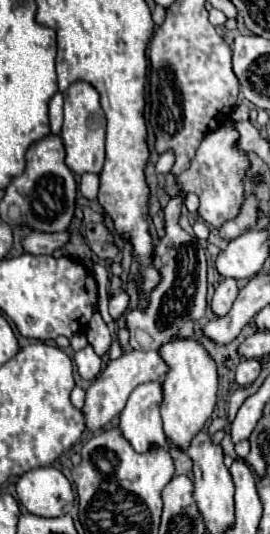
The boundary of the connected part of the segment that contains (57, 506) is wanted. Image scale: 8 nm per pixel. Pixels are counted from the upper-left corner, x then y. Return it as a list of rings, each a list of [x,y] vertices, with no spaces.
[[[35,468],[17,482],[19,502],[35,516],[59,518],[71,512],[75,494],[69,480],[57,468]]]

